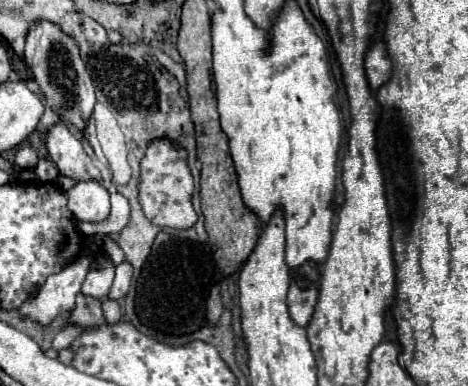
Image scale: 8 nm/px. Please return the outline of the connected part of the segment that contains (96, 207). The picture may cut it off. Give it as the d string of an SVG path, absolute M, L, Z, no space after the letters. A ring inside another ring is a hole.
M98 180L76 182L68 192L68 208L78 220L100 222L110 214L110 192Z

